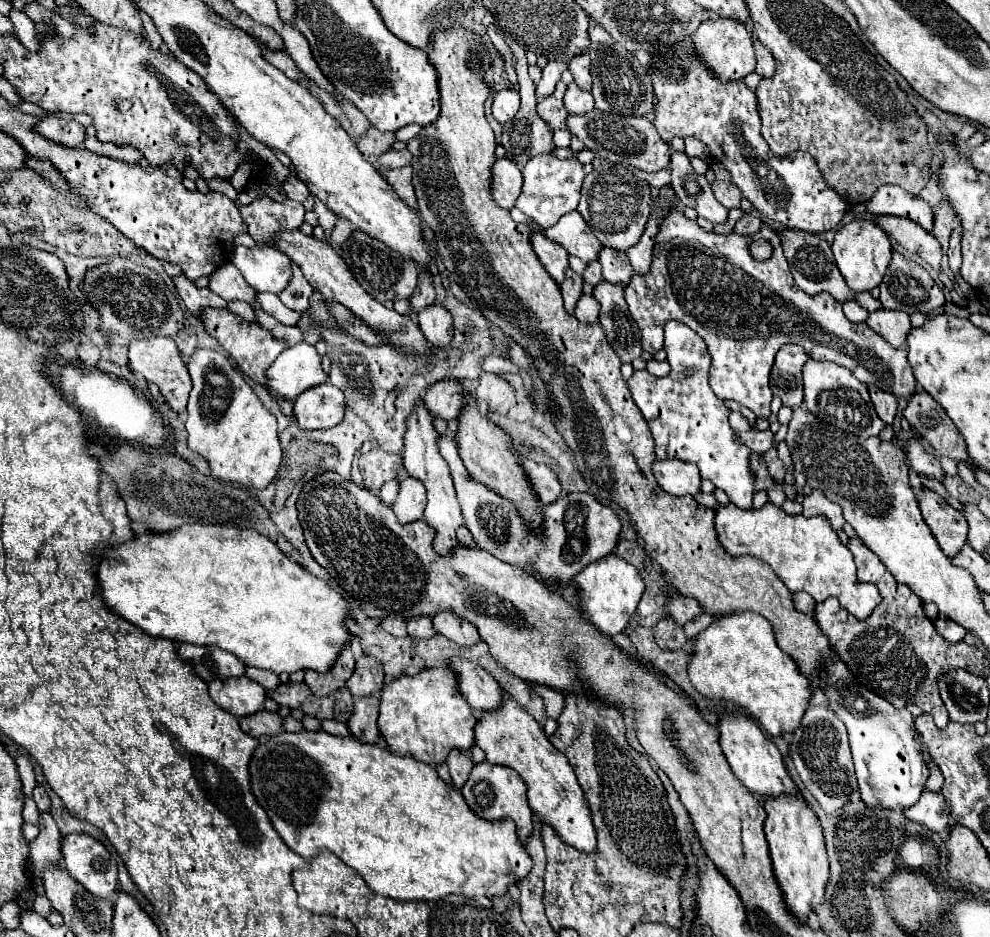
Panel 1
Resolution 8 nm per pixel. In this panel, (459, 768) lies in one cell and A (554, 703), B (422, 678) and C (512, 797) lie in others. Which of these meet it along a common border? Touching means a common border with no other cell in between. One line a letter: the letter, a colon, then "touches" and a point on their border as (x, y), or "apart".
A: apart
B: touches (455, 748)
C: touches (468, 777)

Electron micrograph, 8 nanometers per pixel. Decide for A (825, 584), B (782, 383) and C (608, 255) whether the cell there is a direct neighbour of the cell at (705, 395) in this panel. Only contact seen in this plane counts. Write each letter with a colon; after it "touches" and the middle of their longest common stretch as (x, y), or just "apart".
A: touches (739, 506)
B: apart
C: apart

